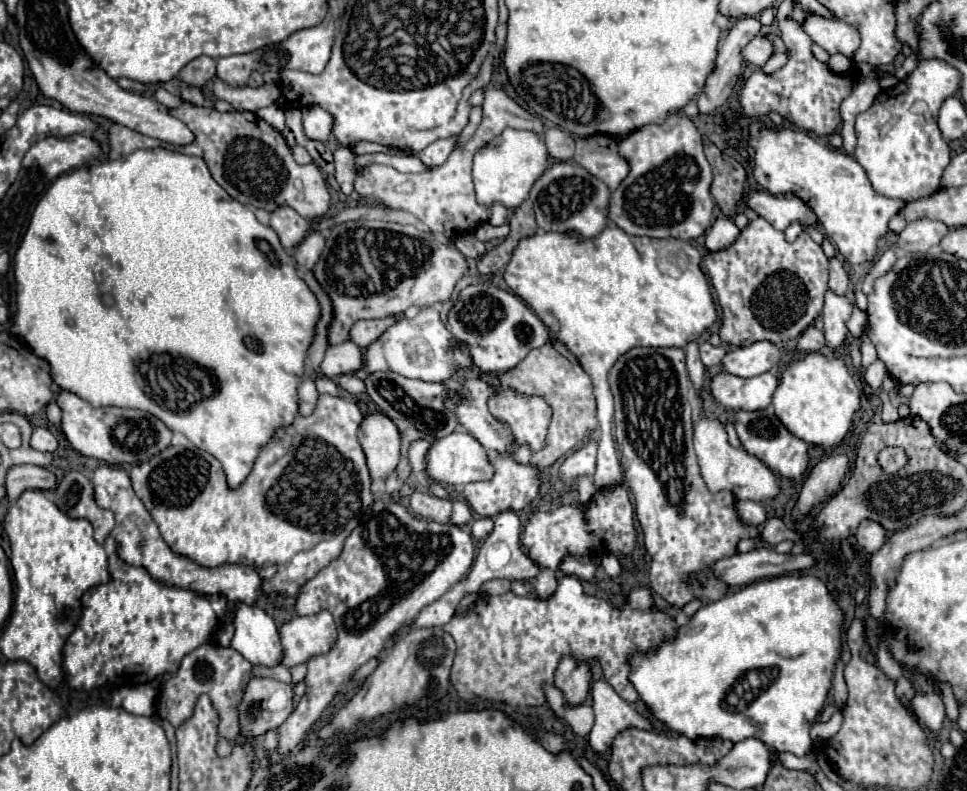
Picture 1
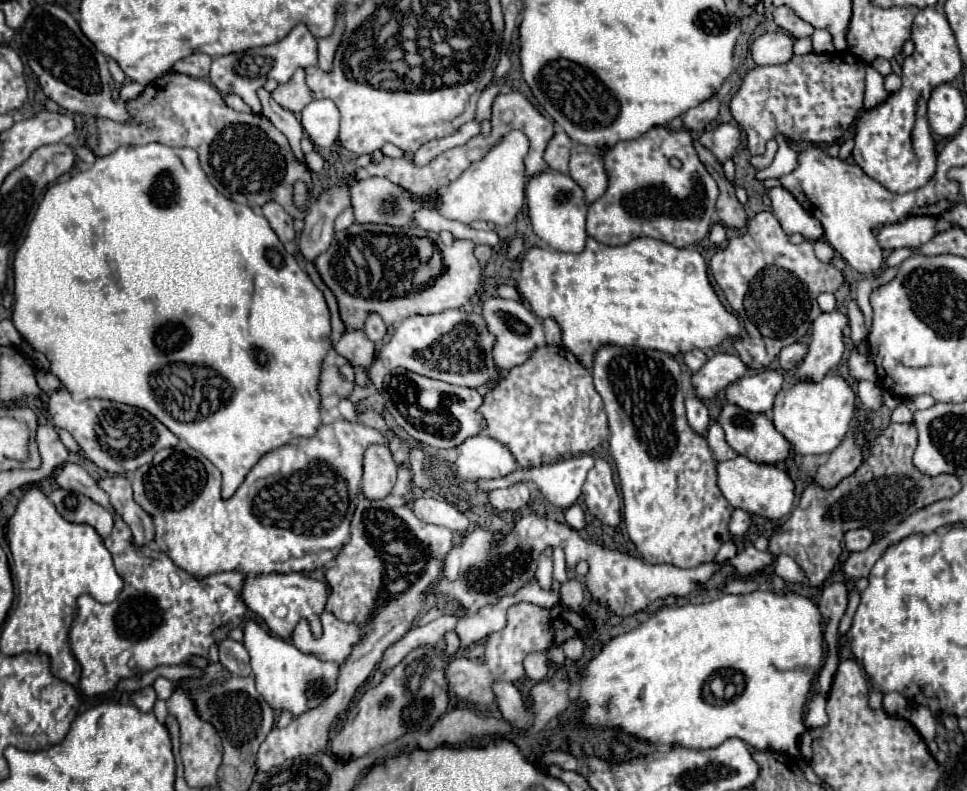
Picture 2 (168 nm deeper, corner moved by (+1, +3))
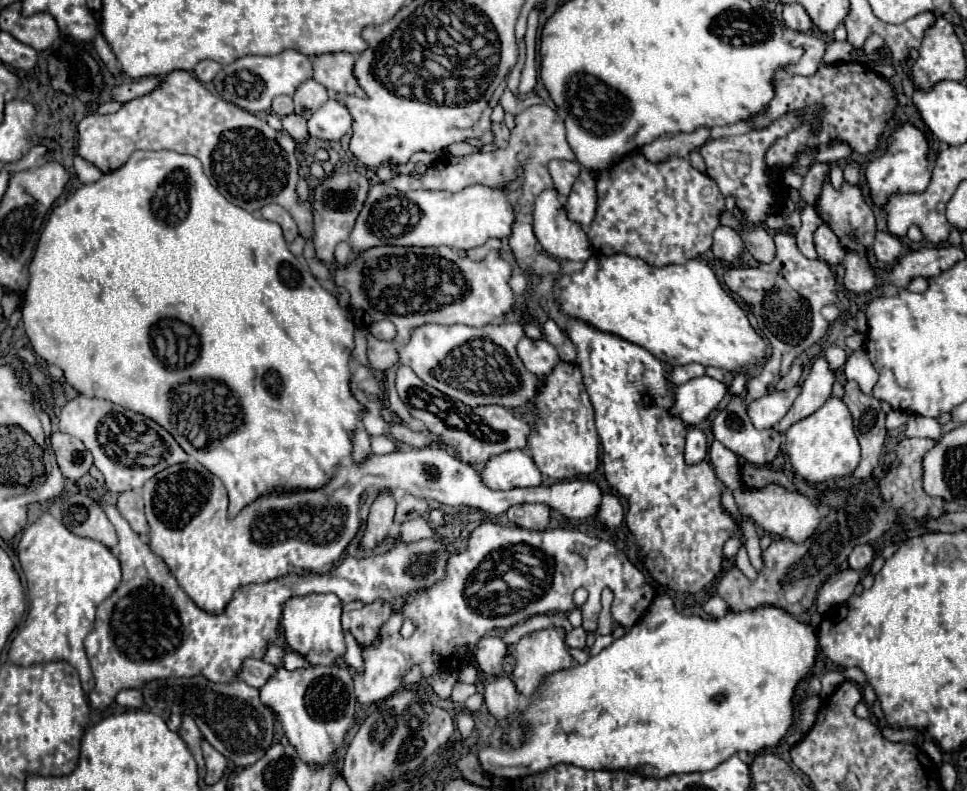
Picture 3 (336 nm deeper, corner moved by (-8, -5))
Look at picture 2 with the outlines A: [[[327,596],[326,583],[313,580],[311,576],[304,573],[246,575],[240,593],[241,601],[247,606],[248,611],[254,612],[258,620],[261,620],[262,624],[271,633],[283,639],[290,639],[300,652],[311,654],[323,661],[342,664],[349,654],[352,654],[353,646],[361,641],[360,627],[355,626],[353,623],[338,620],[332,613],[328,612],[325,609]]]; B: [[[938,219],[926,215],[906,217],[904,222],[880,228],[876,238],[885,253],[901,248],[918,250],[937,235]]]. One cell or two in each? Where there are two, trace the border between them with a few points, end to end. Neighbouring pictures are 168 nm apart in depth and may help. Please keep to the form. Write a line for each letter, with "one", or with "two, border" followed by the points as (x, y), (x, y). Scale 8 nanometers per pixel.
A: two, border (324, 608), (319, 615), (319, 636), (310, 631), (304, 618), (295, 626), (290, 639)
B: one

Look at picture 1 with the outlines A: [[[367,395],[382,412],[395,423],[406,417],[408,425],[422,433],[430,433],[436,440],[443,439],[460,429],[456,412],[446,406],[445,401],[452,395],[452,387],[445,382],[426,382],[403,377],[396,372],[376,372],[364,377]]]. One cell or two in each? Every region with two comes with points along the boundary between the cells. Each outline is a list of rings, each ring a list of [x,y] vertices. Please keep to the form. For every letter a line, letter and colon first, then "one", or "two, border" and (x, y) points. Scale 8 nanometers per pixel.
A: one

